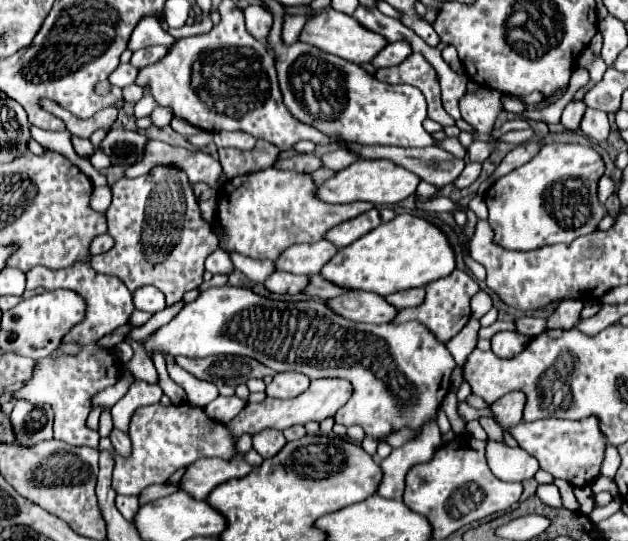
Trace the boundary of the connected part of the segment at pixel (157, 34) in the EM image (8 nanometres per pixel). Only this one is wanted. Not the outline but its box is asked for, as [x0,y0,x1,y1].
[129,16,175,52]

